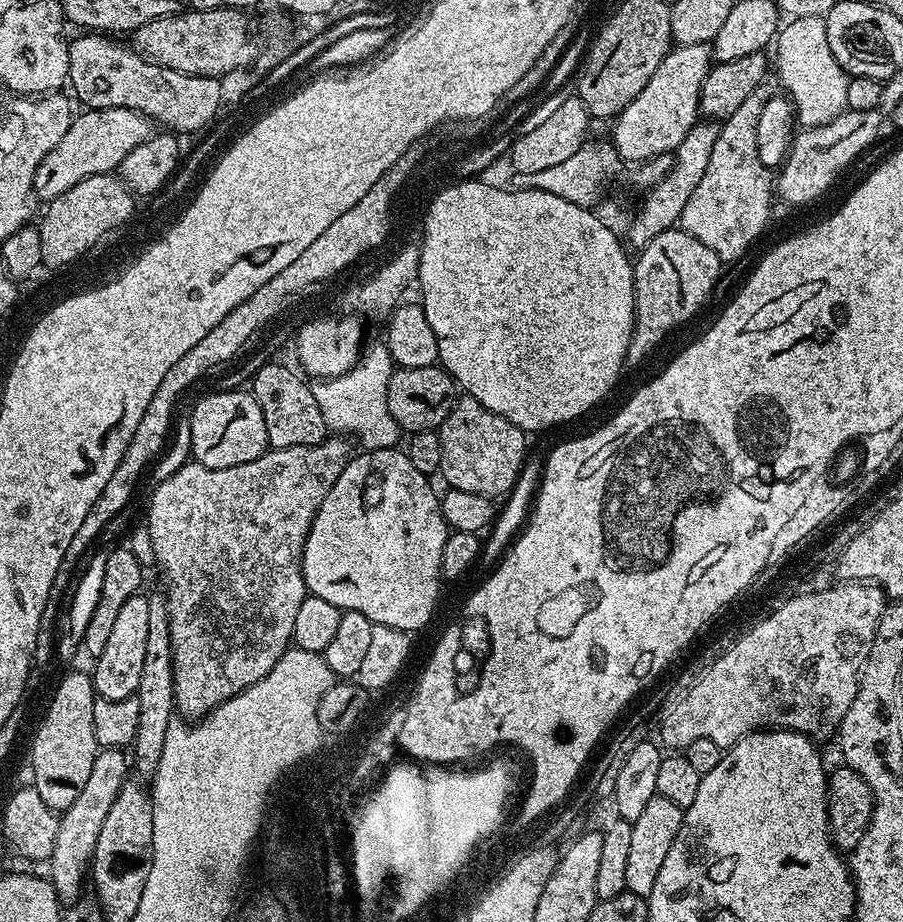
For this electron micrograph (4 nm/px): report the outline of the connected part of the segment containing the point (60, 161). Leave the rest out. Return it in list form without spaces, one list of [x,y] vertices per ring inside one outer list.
[[[90,108],[73,115],[70,130],[66,130],[58,141],[58,146],[42,158],[34,174],[34,196],[37,201],[47,202],[66,194],[70,186],[78,186],[91,176],[106,176],[115,173],[120,163],[142,142],[153,135],[154,124],[148,117],[132,108]]]

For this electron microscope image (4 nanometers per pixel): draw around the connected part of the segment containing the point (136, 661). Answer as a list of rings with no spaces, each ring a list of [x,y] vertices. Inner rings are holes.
[[[137,594],[126,598],[119,611],[106,650],[95,657],[96,669],[91,669],[92,685],[101,700],[125,700],[136,695],[138,681],[142,679],[142,665],[146,658],[146,638],[150,635],[150,606],[148,596]]]

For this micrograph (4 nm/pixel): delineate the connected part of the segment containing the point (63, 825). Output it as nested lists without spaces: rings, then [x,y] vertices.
[[[100,748],[94,758],[94,767],[90,769],[90,778],[86,786],[82,786],[82,794],[78,794],[78,798],[74,798],[74,806],[67,808],[60,816],[58,838],[54,838],[54,850],[50,861],[50,879],[56,897],[61,902],[79,898],[80,887],[86,884],[86,873],[92,863],[94,846],[98,842],[102,822],[106,822],[110,806],[114,806],[114,798],[118,798],[118,790],[126,782],[127,776],[124,775],[127,772],[130,772],[130,760],[121,749]]]

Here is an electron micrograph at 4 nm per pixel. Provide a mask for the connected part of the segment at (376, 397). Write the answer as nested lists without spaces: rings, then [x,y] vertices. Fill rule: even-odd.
[[[387,343],[370,344],[367,345],[366,354],[361,355],[349,372],[341,376],[317,379],[312,384],[312,393],[322,410],[322,418],[326,418],[329,433],[345,438],[357,436],[364,443],[363,447],[368,450],[394,448],[402,440],[402,430],[398,422],[394,422],[390,406],[386,406],[386,390],[390,386],[394,361],[388,355]]]

